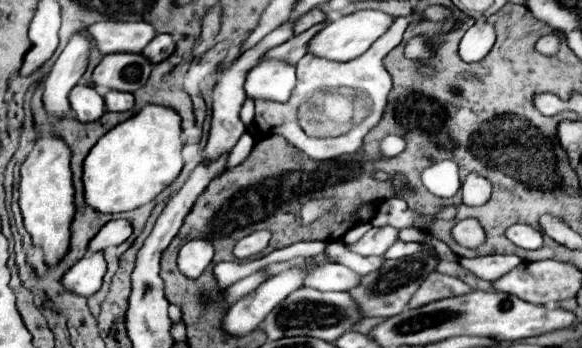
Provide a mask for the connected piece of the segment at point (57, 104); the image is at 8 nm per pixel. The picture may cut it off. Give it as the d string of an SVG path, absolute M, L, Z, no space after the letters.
M75 34L61 52L61 56L57 58L51 74L45 78L43 108L49 116L63 118L71 114L67 96L87 70L89 48L91 48L89 38L85 34Z

